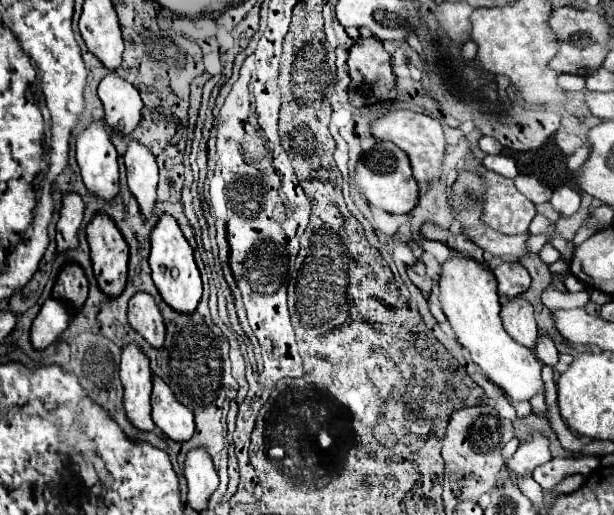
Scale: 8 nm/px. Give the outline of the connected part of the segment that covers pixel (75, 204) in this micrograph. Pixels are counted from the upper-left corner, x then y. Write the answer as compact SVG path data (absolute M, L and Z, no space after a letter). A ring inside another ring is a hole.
M64 192L62 196L62 208L60 208L60 220L56 224L56 244L58 252L76 248L78 246L78 228L84 214L84 202L76 192Z

